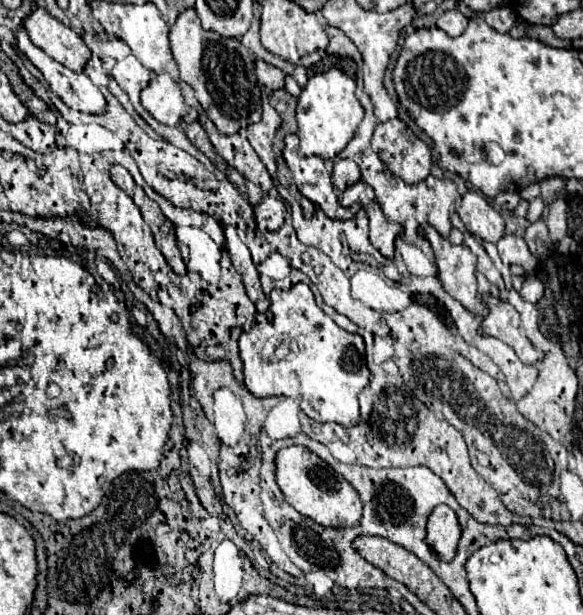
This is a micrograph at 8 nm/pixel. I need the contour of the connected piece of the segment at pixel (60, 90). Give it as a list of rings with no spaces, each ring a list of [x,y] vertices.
[[[23,22],[17,28],[17,48],[25,54],[35,68],[41,70],[43,78],[49,82],[49,88],[71,108],[79,112],[99,114],[105,108],[105,98],[101,90],[87,78],[87,74],[75,74],[63,64],[55,62],[51,56],[43,54],[33,42],[27,38],[27,30],[23,30]]]

